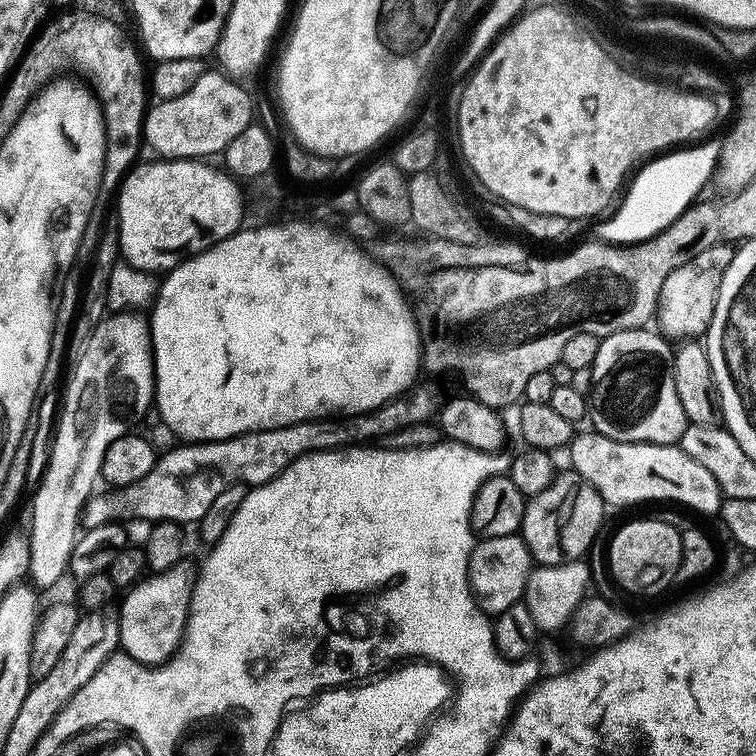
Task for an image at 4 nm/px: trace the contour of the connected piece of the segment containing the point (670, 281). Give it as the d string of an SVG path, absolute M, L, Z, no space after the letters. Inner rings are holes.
M731 243L714 244L709 249L696 252L694 258L678 266L666 278L661 286L658 303L658 321L660 320L661 324L659 327L665 333L682 332L686 338L700 338L707 333L710 322L714 318L718 290L722 286L724 272L732 261L733 251Z

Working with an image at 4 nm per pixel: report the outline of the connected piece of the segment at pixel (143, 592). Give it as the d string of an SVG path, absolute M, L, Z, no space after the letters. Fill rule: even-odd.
M177 566L149 575L129 589L128 598L118 611L120 648L139 664L159 666L171 660L186 635L193 587L193 573L188 573L184 566Z

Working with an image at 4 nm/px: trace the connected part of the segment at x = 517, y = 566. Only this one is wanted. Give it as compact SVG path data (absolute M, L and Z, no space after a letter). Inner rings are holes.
M523 535L481 539L473 547L468 563L468 583L472 585L478 607L495 618L501 612L510 610L510 606L521 603L533 567L534 561Z

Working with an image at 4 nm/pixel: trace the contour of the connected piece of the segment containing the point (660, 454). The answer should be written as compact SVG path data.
M587 430L575 437L570 445L571 467L586 482L598 490L598 494L609 505L640 504L643 500L677 500L696 512L721 511L722 493L710 478L710 470L698 466L678 446L670 444L638 444L629 446Z

